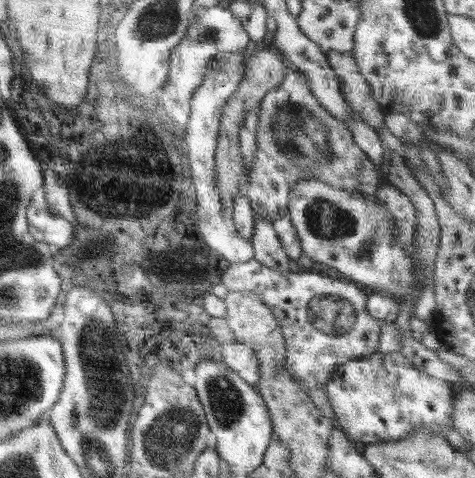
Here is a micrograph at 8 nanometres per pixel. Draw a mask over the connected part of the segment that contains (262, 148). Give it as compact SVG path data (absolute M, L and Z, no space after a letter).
M288 67L282 82L270 92L267 92L261 104L256 108L259 116L257 126L257 149L253 160L249 160L250 185L246 195L253 206L255 214L262 209L264 216L272 222L286 212L291 188L303 180L320 180L331 184L333 187L340 187L349 192L359 192L363 195L373 196L379 187L384 184L380 180L377 167L362 152L361 148L354 143L351 130L344 122L332 116L314 98L309 87L306 75L300 70Z

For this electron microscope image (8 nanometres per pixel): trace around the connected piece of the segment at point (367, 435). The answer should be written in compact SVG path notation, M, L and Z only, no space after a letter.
M396 351L386 356L373 353L337 366L324 389L337 426L356 446L364 447L376 442L400 440L417 428L444 436L443 432L453 426L454 413L454 392L448 383L426 376L412 366L400 351Z

